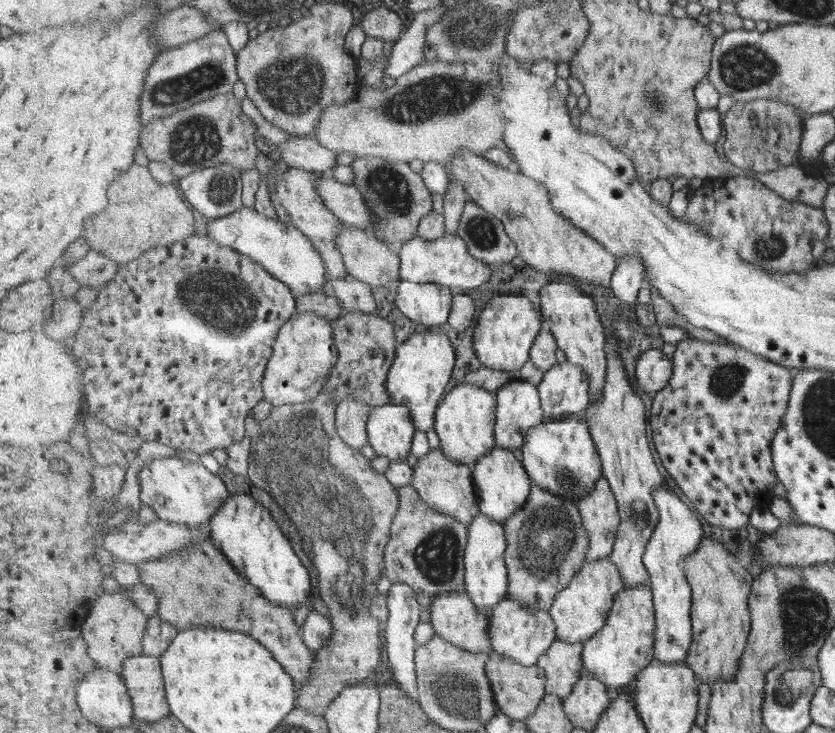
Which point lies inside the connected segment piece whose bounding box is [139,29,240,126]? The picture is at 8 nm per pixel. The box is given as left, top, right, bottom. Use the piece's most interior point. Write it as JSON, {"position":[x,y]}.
{"position":[197,71]}

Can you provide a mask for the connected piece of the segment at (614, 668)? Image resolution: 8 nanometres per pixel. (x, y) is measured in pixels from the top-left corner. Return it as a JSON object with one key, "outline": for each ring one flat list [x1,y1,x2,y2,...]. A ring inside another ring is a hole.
{"outline":[[649,582,624,588,616,594,614,606,603,629,584,642,584,669,603,681,613,695,632,685,640,672,655,659,656,606]]}

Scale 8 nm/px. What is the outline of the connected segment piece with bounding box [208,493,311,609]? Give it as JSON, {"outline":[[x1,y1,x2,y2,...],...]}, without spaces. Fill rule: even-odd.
{"outline":[[251,495,229,497,225,505,211,517,208,526,210,538,236,567,239,573,253,583,276,606,296,609,301,602,309,602,311,580,309,572,295,554,289,538,273,520,271,512]]}

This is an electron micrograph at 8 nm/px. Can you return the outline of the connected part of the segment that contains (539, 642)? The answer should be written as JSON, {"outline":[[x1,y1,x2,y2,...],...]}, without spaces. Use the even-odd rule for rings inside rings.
{"outline":[[505,598,492,610,489,624,489,637,493,650,515,659,525,666,535,666,549,647,556,641,557,627,550,611,537,606,526,606,517,599]]}

